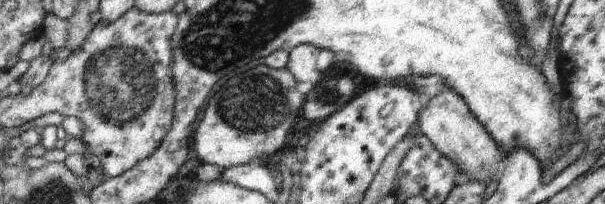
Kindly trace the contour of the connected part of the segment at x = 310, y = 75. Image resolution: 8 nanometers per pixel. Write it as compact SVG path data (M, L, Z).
M298 45L289 51L286 68L297 82L311 82L313 85L320 80L322 73L316 67L316 58L320 49L314 45Z

